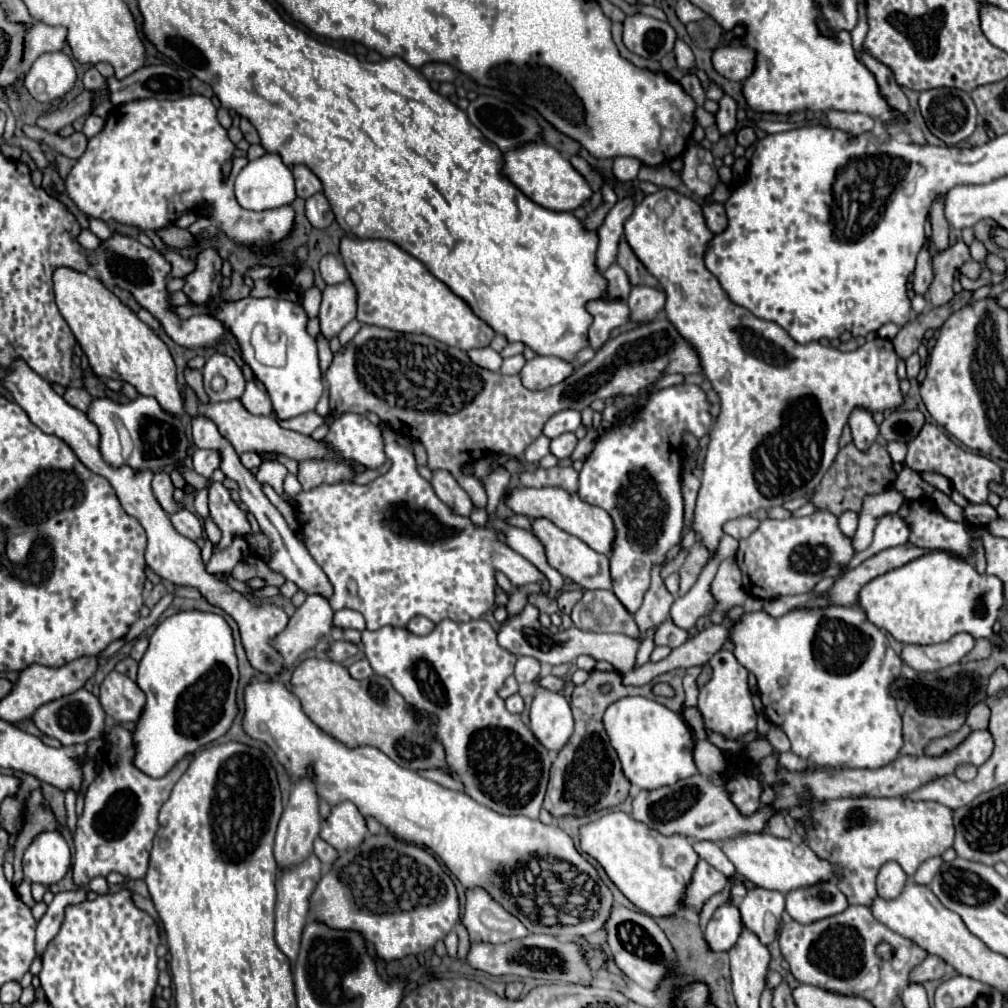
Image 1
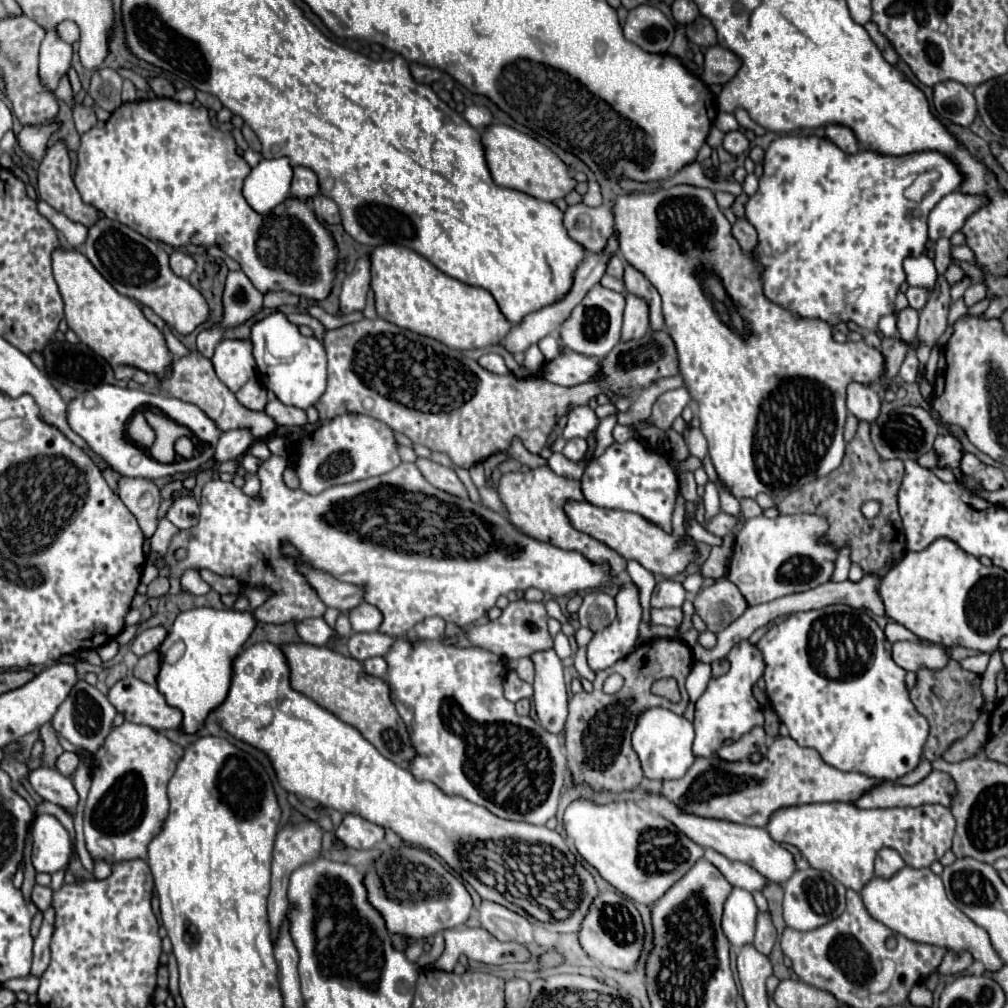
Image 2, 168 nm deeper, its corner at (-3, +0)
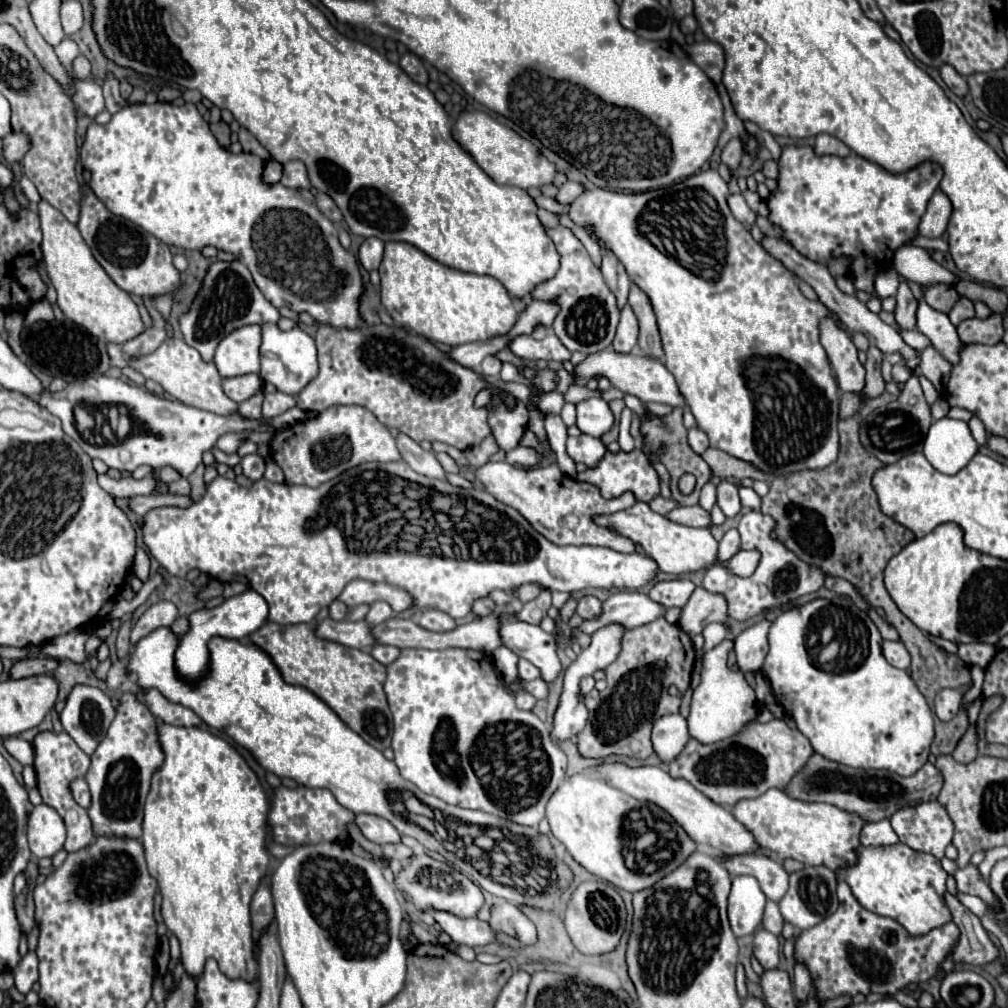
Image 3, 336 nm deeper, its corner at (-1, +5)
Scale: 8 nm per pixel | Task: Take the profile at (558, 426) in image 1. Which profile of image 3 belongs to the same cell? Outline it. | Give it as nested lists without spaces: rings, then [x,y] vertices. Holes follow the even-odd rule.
[[[591,397],[577,403],[577,427],[591,437],[605,435],[613,425],[613,413],[605,399]]]

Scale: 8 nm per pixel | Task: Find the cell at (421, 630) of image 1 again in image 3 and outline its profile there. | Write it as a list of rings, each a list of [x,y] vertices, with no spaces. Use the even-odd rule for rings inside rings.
[[[439,609],[423,611],[421,617],[417,619],[417,623],[423,629],[429,629],[429,631],[451,631],[455,627],[455,621],[449,615],[445,615],[443,611],[439,611]]]

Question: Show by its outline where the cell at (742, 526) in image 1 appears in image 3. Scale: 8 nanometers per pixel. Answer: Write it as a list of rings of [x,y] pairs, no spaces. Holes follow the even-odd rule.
[[[699,505],[693,507],[677,507],[667,515],[671,521],[689,525],[689,527],[711,527],[711,513]]]

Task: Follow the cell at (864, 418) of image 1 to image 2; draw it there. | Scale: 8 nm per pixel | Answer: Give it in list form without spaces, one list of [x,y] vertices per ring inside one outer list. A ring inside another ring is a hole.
[[[851,382],[847,386],[847,408],[859,420],[873,422],[875,416],[879,416],[881,396],[879,396],[877,388],[871,386],[871,384]]]

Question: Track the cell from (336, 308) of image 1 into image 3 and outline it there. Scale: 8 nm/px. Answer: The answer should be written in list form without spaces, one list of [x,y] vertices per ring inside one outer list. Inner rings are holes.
[[[369,237],[361,243],[359,247],[359,263],[367,269],[367,271],[373,271],[379,267],[381,263],[381,257],[383,257],[383,241],[375,239],[375,237]]]

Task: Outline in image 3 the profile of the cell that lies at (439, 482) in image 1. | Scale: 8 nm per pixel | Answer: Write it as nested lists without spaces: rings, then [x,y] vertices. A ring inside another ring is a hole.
[[[399,433],[397,449],[401,451],[401,457],[409,463],[409,467],[413,467],[417,473],[445,481],[445,471],[443,471],[441,463],[437,461],[437,457],[431,451],[421,449],[411,437]]]

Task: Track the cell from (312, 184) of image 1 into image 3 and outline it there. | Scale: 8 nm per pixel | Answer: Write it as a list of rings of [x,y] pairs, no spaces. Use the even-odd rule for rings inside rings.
[[[289,161],[283,165],[283,179],[281,183],[291,189],[309,189],[309,177],[307,167],[303,161]]]

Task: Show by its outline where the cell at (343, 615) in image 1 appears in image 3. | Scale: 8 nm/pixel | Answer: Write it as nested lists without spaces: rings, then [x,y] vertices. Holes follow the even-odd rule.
[[[371,603],[369,613],[365,615],[365,621],[369,625],[377,625],[377,623],[383,623],[385,619],[389,619],[391,615],[393,615],[393,609],[389,607],[389,603]]]

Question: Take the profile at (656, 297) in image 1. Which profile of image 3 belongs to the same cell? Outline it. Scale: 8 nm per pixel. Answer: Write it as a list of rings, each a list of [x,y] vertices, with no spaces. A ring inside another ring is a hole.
[[[629,305],[621,309],[621,321],[617,327],[617,335],[613,341],[613,349],[619,353],[631,353],[633,347],[637,345],[637,335],[639,335],[639,323]]]

